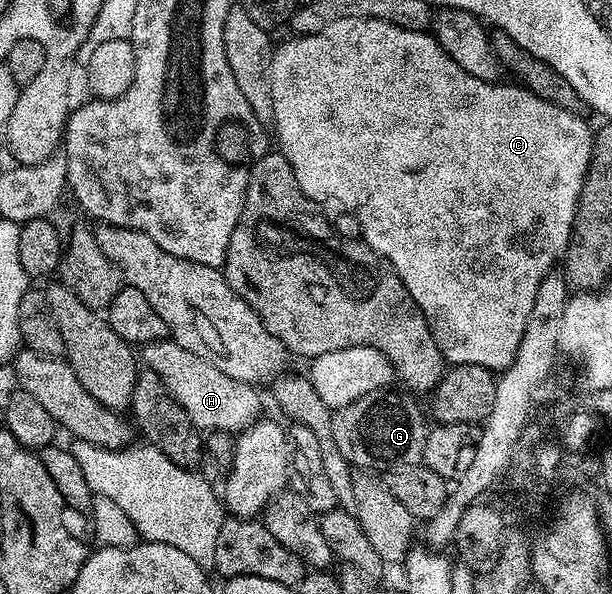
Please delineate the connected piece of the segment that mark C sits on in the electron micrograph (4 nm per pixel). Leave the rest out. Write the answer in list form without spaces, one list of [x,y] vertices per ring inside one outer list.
[[[342,18],[316,34],[291,36],[288,42],[280,46],[278,43],[271,56],[273,131],[279,137],[278,149],[285,160],[289,160],[293,176],[297,176],[297,184],[301,184],[301,192],[320,204],[326,204],[332,198],[355,213],[359,230],[363,233],[360,234],[362,241],[386,260],[397,276],[401,276],[409,296],[413,296],[417,308],[421,308],[429,324],[429,332],[433,332],[433,340],[437,340],[437,348],[441,348],[448,363],[457,366],[481,364],[492,372],[502,372],[513,364],[525,324],[529,324],[529,312],[533,312],[533,300],[537,300],[537,288],[541,288],[541,282],[566,255],[567,245],[573,237],[583,181],[587,179],[591,163],[593,141],[593,130],[576,111],[554,106],[518,84],[503,85],[469,76],[469,72],[460,68],[430,33],[406,30],[397,24],[372,18]]]

